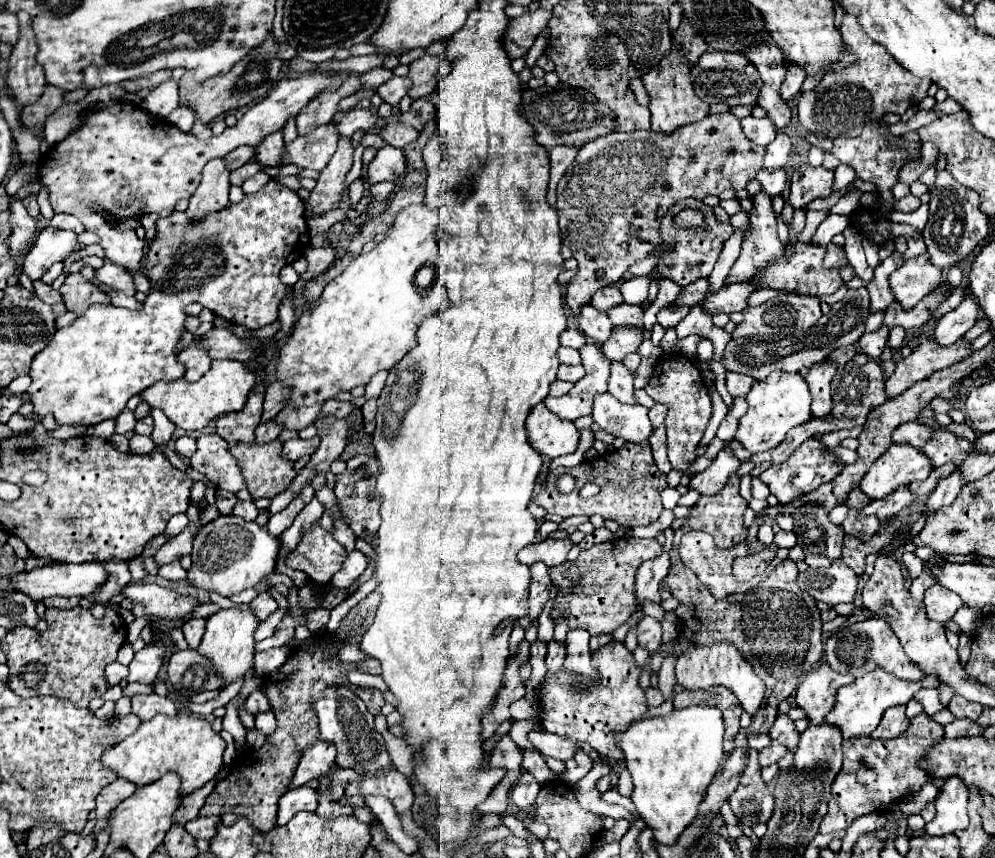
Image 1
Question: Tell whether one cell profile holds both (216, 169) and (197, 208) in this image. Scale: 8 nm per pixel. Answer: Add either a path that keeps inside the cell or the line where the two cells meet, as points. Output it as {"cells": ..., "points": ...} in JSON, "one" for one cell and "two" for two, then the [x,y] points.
{"cells":"one","points":[[207,190]]}

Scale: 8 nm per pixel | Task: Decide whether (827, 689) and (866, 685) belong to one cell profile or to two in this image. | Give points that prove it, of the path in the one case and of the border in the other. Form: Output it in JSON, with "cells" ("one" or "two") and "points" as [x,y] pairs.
{"cells":"two","points":[[824,722],[829,712],[832,712],[835,707],[837,692],[855,679]]}

